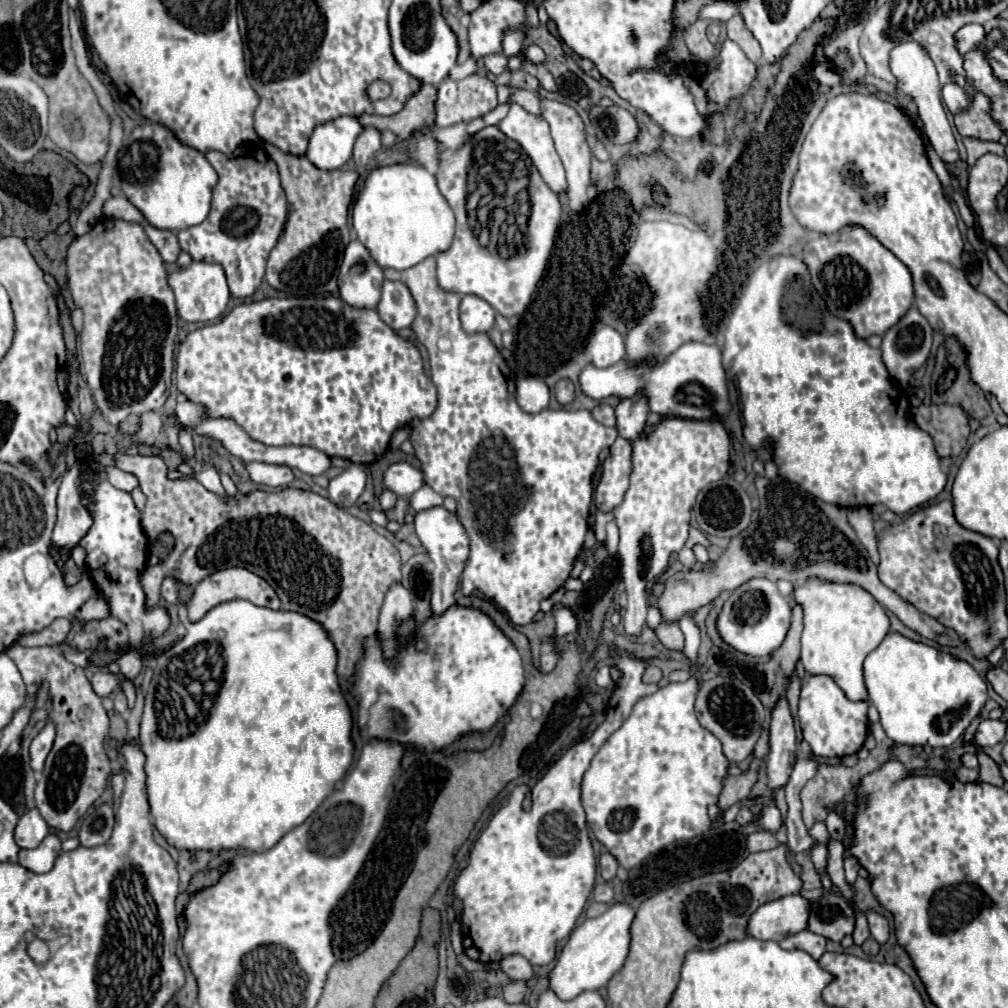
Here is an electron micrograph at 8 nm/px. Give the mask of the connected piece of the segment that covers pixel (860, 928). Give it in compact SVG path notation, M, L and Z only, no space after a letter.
M856 910L856 914L858 914L858 920L856 920L856 930L854 930L852 938L854 938L854 944L856 944L856 946L862 946L864 940L870 936L870 932L868 932L868 924L866 924L864 914L858 912L858 910Z

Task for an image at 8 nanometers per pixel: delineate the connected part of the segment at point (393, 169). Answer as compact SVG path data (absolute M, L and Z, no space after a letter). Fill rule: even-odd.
M394 164L370 172L364 190L352 206L352 226L380 268L408 270L420 264L420 260L450 248L456 220L438 190L436 178L424 166Z

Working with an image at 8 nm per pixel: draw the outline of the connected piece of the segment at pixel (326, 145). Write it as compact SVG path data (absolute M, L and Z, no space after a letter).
M342 116L334 122L322 124L314 130L306 156L320 170L338 170L350 160L360 132L362 126L352 116Z

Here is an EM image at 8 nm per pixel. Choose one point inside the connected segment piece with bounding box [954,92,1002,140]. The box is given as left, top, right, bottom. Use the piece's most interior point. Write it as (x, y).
(977, 122)

